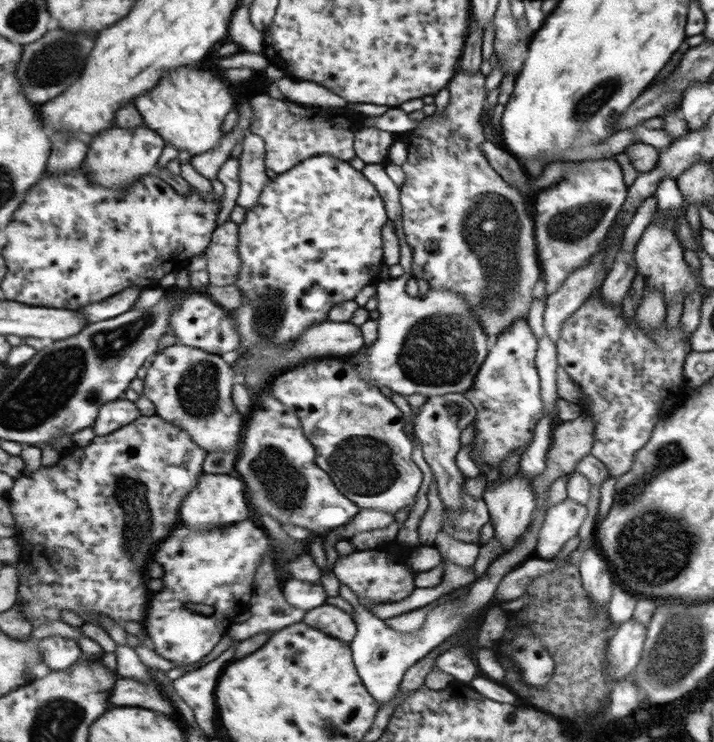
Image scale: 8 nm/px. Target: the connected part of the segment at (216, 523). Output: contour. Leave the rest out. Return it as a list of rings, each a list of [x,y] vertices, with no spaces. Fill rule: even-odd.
[[[203,472],[199,485],[183,500],[181,522],[192,530],[216,530],[234,526],[236,522],[246,520],[248,514],[250,510],[244,496],[244,484],[238,476]]]

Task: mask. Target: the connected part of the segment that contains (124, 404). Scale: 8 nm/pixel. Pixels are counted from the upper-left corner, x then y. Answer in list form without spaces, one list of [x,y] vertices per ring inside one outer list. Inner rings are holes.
[[[120,398],[102,406],[99,420],[93,428],[97,435],[104,436],[136,422],[140,417],[142,410],[136,401]]]

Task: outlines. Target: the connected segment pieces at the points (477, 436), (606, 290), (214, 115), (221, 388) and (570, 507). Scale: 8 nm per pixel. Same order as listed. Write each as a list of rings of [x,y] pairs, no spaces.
[[[520,318],[512,326],[508,326],[506,332],[499,334],[494,340],[491,353],[488,354],[488,358],[483,362],[483,366],[474,380],[472,388],[464,392],[467,398],[475,404],[478,411],[474,420],[474,430],[476,431],[474,432],[474,441],[471,444],[470,456],[476,464],[482,462],[486,468],[498,468],[510,452],[522,454],[533,441],[535,426],[544,414],[544,403],[540,398],[540,380],[538,380],[536,364],[534,364],[536,338],[530,332],[526,321],[526,318]]]
[[[620,248],[616,258],[614,258],[612,270],[608,272],[604,282],[602,282],[602,296],[607,302],[612,302],[612,306],[622,307],[624,296],[630,290],[636,276],[637,268],[636,262],[634,262],[634,252],[624,252]]]
[[[184,68],[172,76],[164,77],[164,84],[157,85],[154,94],[138,98],[136,104],[151,130],[162,135],[178,151],[186,150],[192,158],[219,146],[227,136],[221,132],[222,124],[228,112],[234,108],[234,100],[226,82],[212,72],[194,68]]]
[[[178,343],[158,354],[145,379],[144,395],[155,405],[156,414],[181,426],[205,451],[226,452],[236,447],[242,432],[242,416],[230,398],[232,384],[232,366],[222,355]]]
[[[570,498],[550,507],[539,531],[533,556],[546,560],[556,558],[568,540],[579,536],[586,514],[586,506]]]

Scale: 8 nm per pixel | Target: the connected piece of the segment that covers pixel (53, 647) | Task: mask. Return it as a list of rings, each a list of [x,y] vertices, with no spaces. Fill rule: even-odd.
[[[51,637],[39,641],[38,646],[39,650],[44,652],[48,671],[66,672],[84,657],[84,650],[80,643],[63,637]]]

